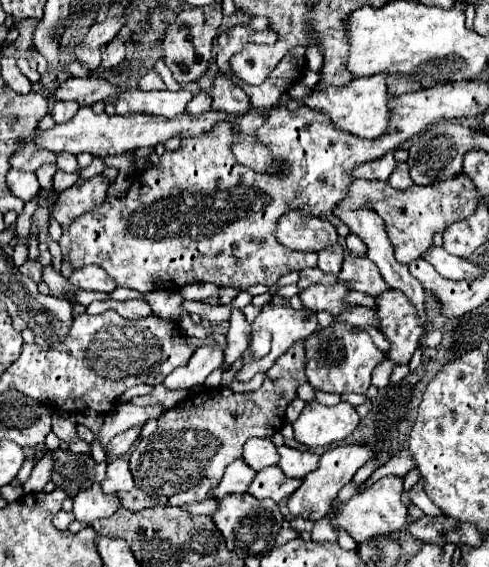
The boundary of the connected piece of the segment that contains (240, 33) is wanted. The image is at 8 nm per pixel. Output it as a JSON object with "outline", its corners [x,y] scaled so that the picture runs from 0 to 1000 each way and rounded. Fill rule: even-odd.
{"outline":[[[487,44],[479,51],[470,51],[466,58],[446,62],[446,97],[442,97],[442,111],[446,122],[454,129],[462,129],[466,136],[474,136],[474,118],[470,118],[470,104],[495,90],[495,83],[503,76],[564,76],[564,58],[556,58],[552,51],[519,58],[499,44]]]}

